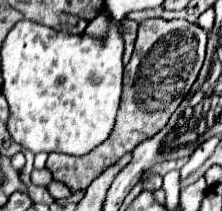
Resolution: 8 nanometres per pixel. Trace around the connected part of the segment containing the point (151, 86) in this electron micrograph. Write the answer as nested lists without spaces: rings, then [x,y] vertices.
[[[146,19],[138,27],[138,39],[130,63],[124,69],[124,91],[122,105],[118,109],[114,133],[86,157],[66,157],[60,153],[50,153],[46,169],[52,171],[54,181],[64,183],[70,193],[86,191],[88,185],[112,167],[120,157],[134,151],[136,145],[154,137],[170,119],[170,115],[180,105],[180,41],[190,41],[190,61],[184,61],[184,97],[190,93],[206,53],[206,31],[198,25],[188,23],[186,19],[164,21],[164,19]]]

